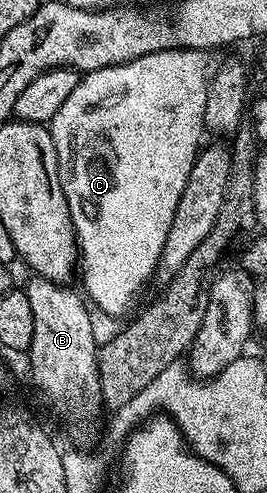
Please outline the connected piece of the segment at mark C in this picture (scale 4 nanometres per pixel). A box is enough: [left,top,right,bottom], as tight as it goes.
[50,48,214,317]

